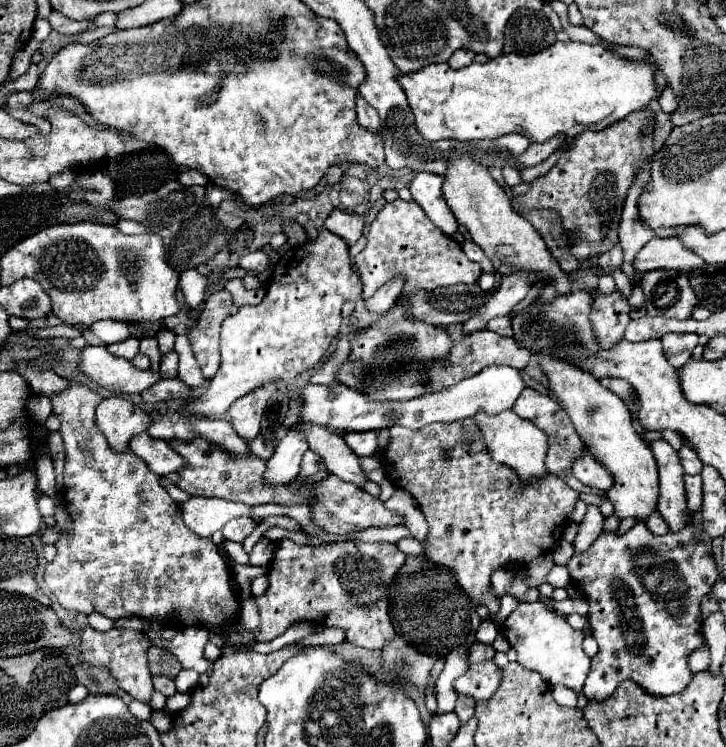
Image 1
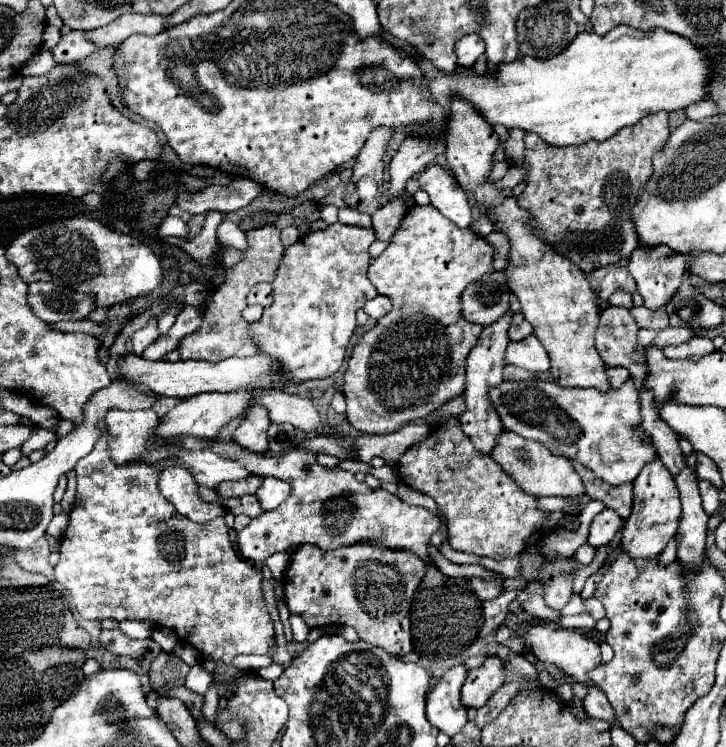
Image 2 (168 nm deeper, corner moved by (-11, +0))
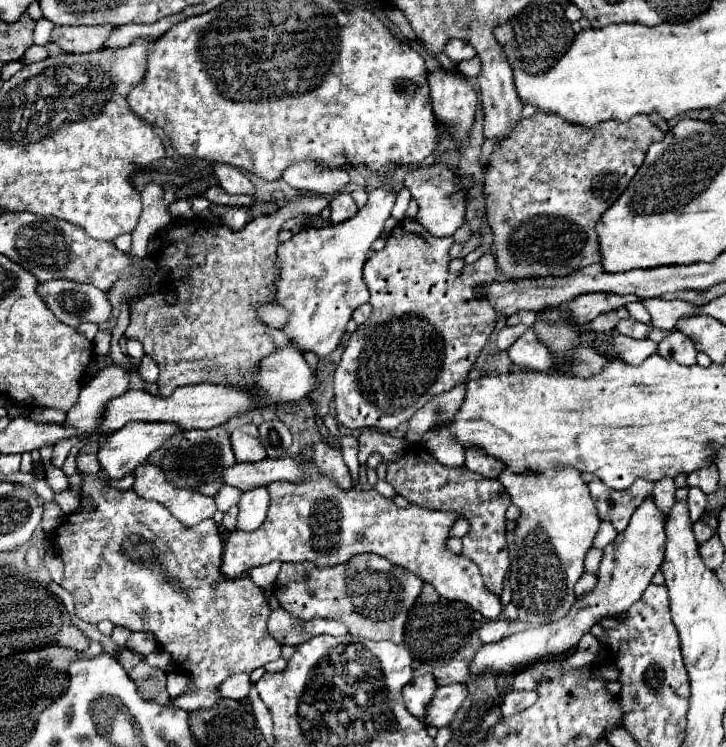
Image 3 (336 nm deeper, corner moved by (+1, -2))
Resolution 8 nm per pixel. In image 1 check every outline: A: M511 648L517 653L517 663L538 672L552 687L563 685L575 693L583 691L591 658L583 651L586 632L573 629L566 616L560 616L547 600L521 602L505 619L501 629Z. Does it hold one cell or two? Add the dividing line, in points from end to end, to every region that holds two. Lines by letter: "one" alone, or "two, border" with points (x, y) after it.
A: one

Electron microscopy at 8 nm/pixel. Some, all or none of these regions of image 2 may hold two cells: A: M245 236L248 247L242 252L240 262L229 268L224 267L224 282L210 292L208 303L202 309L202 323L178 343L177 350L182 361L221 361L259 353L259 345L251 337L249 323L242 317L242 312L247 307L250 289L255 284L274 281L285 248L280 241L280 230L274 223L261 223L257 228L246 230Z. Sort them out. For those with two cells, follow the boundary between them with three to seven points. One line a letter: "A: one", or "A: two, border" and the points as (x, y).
A: one

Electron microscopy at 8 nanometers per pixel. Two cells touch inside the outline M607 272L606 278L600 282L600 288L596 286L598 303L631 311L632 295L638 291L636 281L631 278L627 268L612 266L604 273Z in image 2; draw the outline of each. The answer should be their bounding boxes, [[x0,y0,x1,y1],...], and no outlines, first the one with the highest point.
[[596,266,638,305],[607,291,633,311]]

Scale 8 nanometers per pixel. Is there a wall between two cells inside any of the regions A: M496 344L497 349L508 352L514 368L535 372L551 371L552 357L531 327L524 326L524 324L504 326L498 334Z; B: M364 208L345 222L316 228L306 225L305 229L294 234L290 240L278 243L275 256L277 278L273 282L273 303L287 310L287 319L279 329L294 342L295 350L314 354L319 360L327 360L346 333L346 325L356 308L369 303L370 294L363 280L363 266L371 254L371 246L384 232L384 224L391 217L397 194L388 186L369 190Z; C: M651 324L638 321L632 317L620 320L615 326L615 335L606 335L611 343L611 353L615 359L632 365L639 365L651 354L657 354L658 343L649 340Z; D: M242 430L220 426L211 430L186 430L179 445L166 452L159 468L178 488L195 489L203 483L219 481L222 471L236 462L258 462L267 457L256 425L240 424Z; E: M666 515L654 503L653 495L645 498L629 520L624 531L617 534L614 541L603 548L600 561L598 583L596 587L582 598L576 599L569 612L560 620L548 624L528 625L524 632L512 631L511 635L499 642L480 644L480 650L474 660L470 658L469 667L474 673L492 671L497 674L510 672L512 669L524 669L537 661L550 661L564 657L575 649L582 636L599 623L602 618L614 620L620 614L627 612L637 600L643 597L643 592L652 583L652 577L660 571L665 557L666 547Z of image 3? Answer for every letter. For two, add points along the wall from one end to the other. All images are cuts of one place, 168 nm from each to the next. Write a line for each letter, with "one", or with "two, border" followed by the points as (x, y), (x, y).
A: two, border (527, 327), (517, 339), (507, 351)
B: one
C: two, border (615, 333), (628, 335), (636, 339), (648, 339)
D: two, border (230, 430), (228, 441), (233, 456), (237, 461)
E: one

